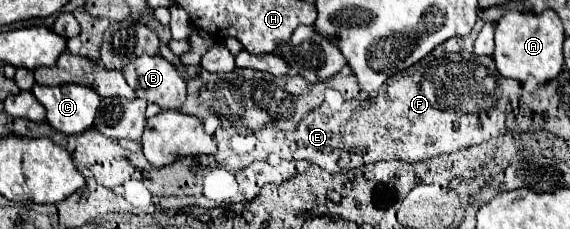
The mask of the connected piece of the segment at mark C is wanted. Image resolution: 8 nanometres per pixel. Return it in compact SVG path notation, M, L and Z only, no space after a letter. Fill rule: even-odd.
M34 85L32 93L46 109L46 121L66 133L76 135L92 127L100 97L92 87L84 85Z

